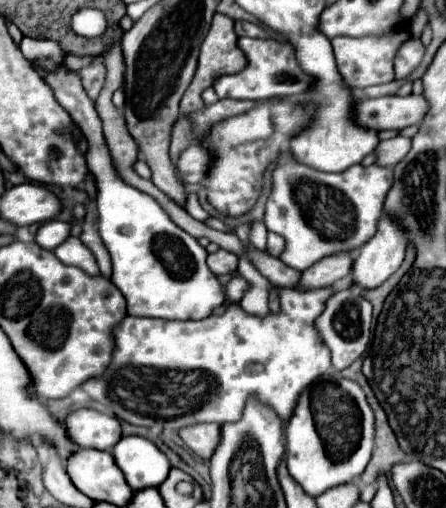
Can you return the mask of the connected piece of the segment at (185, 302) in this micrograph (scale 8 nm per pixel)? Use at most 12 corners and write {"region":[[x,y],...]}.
{"region":[[37,70],[81,126],[129,316],[223,304],[205,248],[111,166],[75,70]]}

